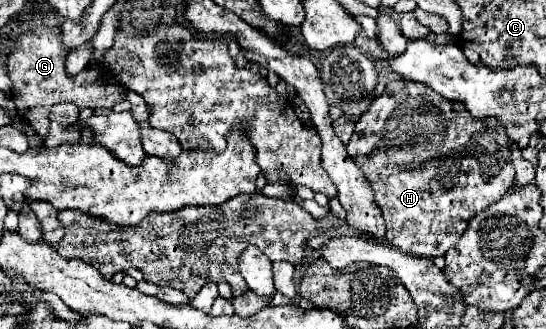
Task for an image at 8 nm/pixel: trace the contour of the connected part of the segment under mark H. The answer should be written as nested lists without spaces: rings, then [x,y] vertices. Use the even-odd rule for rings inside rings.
[[[396,79],[386,85],[384,93],[356,121],[346,147],[372,187],[374,201],[386,221],[386,241],[408,255],[444,255],[460,239],[462,231],[466,231],[468,219],[496,203],[514,181],[510,141],[502,123],[490,117],[474,118],[460,101],[442,99],[436,91],[406,79]]]

